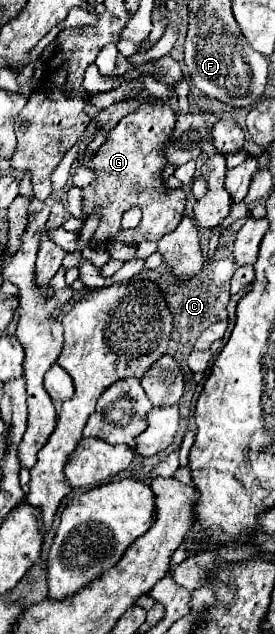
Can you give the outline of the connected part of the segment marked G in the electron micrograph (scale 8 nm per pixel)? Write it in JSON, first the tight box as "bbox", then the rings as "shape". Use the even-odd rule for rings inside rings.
{"bbox":[81,103,185,243],"shape":[[[141,103],[135,113],[125,115],[115,129],[109,131],[109,139],[99,151],[93,153],[87,167],[97,173],[97,179],[81,189],[83,197],[83,213],[101,213],[99,227],[93,235],[97,243],[121,241],[121,243],[141,243],[141,241],[159,241],[163,235],[177,229],[179,221],[185,215],[185,191],[169,189],[165,179],[161,177],[167,157],[165,143],[169,141],[175,125],[175,111],[169,105],[149,105]],[[139,207],[143,211],[143,219],[139,227],[125,231],[121,227],[121,217],[127,209]]]}

